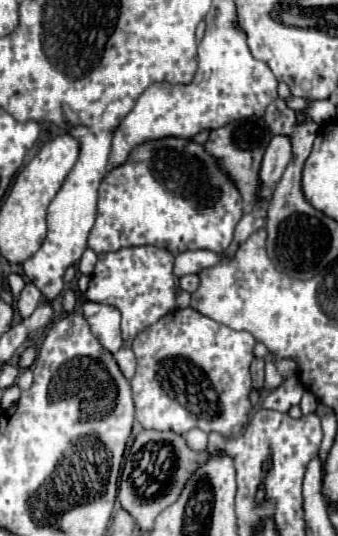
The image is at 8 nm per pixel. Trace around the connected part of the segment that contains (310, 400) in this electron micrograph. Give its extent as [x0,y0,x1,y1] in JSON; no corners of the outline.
[300,392,318,414]

